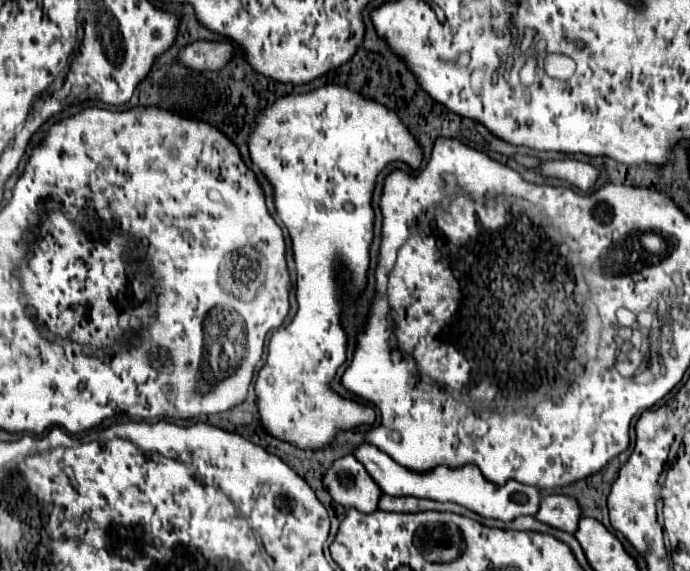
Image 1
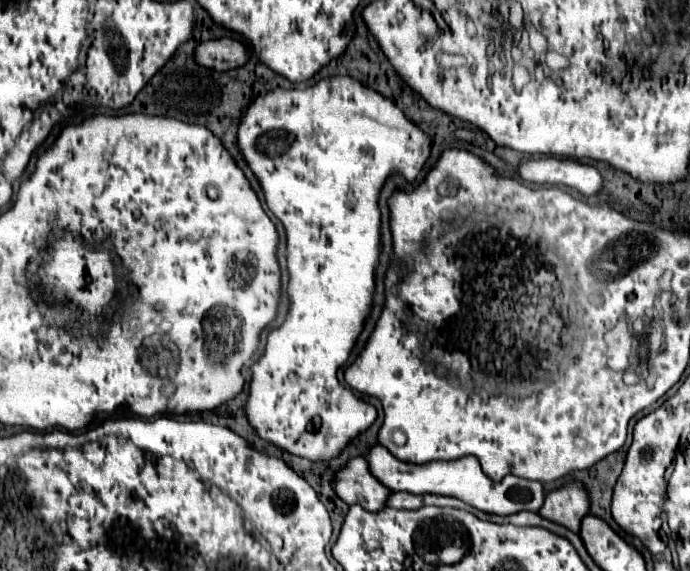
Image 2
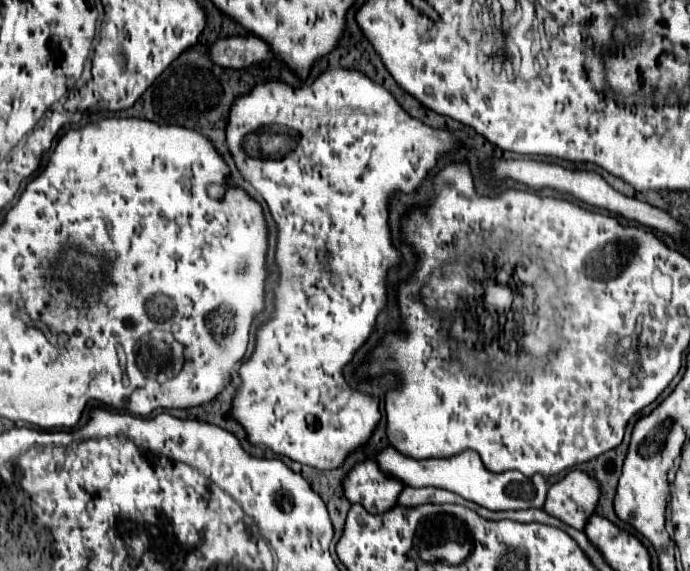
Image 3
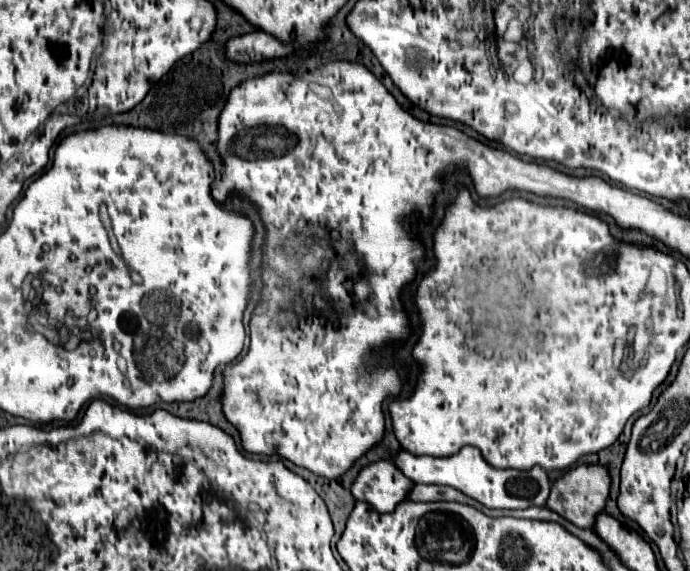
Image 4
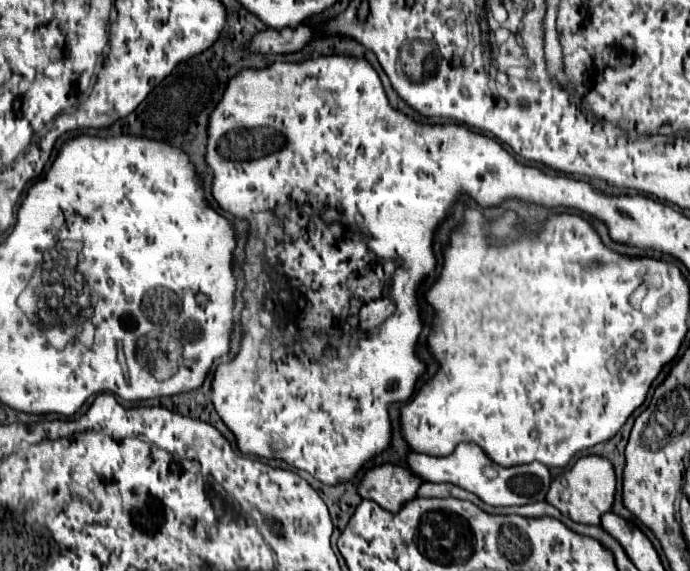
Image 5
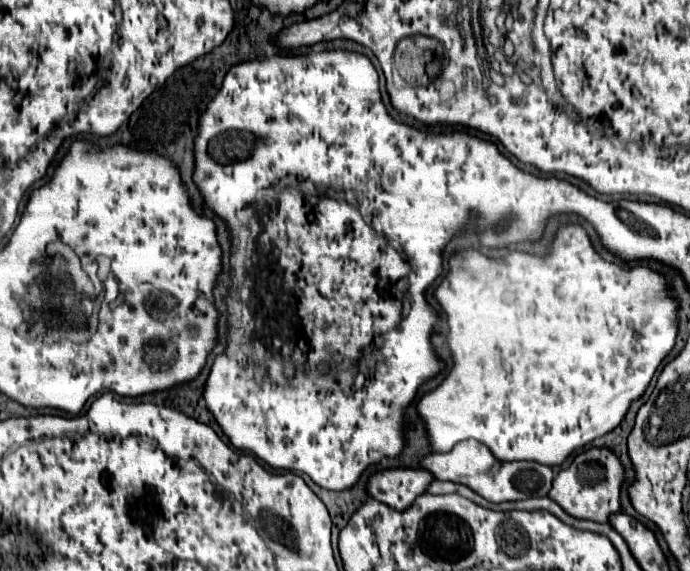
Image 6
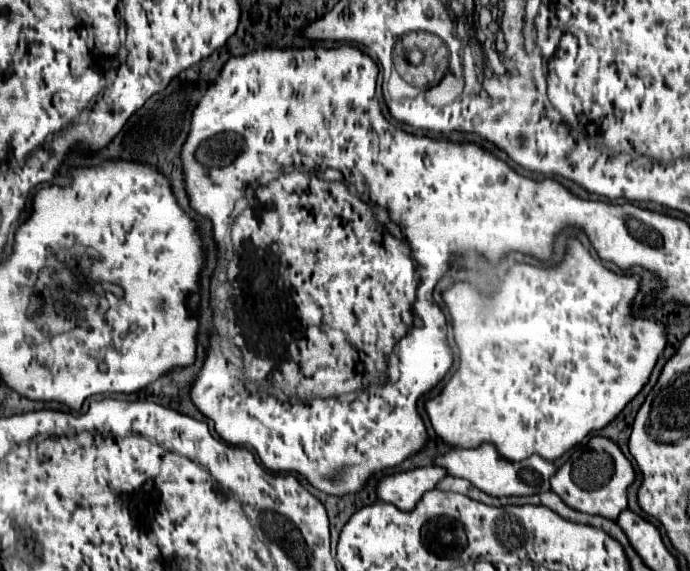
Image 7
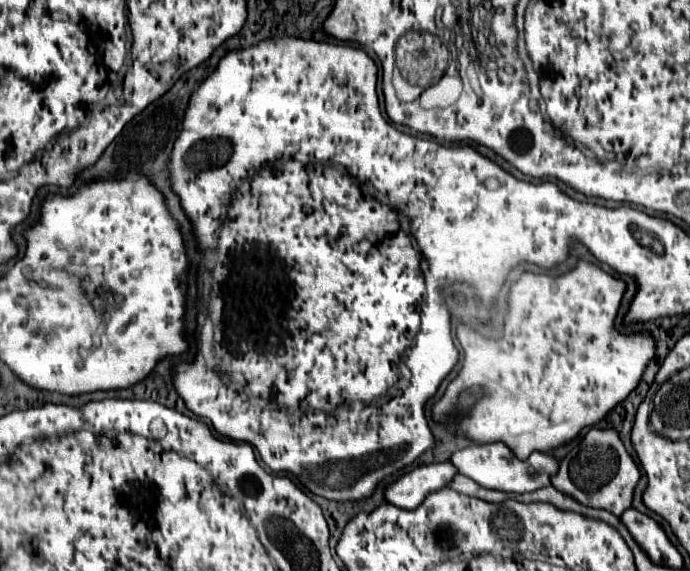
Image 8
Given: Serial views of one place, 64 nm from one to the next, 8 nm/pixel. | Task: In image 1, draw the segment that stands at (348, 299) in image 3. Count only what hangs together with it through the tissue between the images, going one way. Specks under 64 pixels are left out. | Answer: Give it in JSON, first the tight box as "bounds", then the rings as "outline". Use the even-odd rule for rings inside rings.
{"bounds":[248,84,422,450],"outline":[[[334,84],[312,90],[308,94],[278,98],[272,106],[264,108],[254,122],[248,146],[252,162],[260,166],[260,170],[264,170],[266,178],[274,186],[276,212],[294,242],[294,260],[298,274],[298,312],[288,328],[276,330],[270,338],[270,352],[264,368],[258,372],[254,388],[258,396],[258,410],[262,416],[262,426],[272,436],[286,440],[302,450],[316,450],[330,444],[330,440],[334,440],[340,430],[350,430],[354,426],[374,422],[374,410],[370,406],[340,398],[330,390],[330,380],[334,378],[338,366],[342,366],[346,360],[346,334],[340,328],[336,270],[342,262],[342,272],[348,272],[352,276],[350,288],[354,294],[358,294],[366,286],[366,270],[370,262],[368,250],[372,244],[374,224],[370,198],[376,176],[388,162],[394,160],[418,168],[422,152],[414,144],[408,128],[398,120],[394,112]]]}

